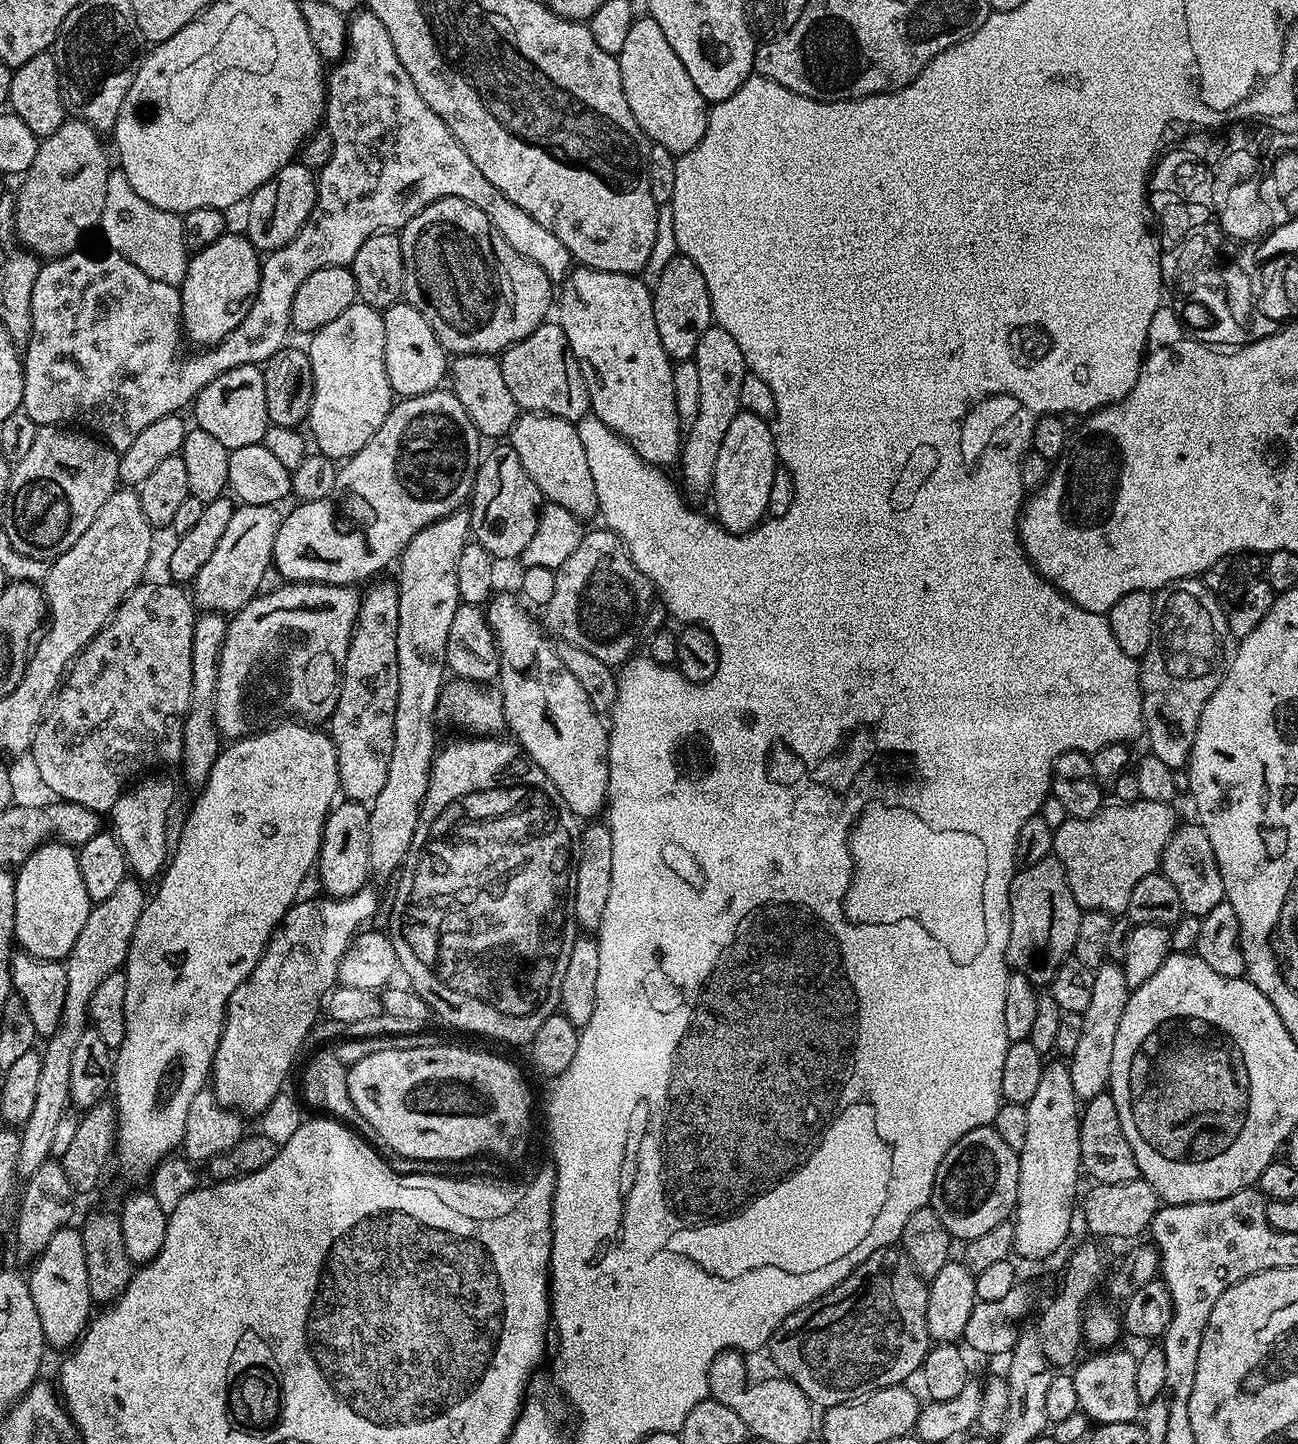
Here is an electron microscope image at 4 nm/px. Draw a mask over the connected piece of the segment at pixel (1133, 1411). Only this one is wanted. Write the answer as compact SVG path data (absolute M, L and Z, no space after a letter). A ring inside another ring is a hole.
M1120 1346L1096 1350L1091 1354L1093 1356L1089 1360L1081 1359L1071 1373L1078 1390L1079 1411L1085 1412L1089 1421L1097 1425L1139 1421L1142 1416L1142 1404L1140 1408L1142 1364L1138 1356L1132 1352L1123 1352Z

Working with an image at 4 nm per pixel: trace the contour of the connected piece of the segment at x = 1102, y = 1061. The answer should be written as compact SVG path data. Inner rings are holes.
M1105 962L1095 969L1095 974L1090 1006L1086 1006L1083 1012L1082 1039L1078 1041L1078 1047L1067 1061L1070 1080L1074 1082L1074 1094L1084 1102L1108 1087L1110 1058L1114 1058L1114 1034L1118 1034L1118 1022L1122 1022L1122 1010L1126 1010L1130 995L1126 974L1119 963Z

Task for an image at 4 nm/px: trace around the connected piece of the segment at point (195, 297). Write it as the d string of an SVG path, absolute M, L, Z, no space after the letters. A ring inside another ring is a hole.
M244 234L222 235L189 259L188 273L180 288L182 326L189 341L216 344L240 325L258 294L261 263L261 253Z

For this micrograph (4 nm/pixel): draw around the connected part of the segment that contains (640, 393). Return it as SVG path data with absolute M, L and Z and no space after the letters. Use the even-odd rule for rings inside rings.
M580 266L569 271L562 287L564 289L561 292L559 289L558 292L558 323L582 370L591 415L596 416L607 428L613 428L619 436L623 436L648 463L657 466L675 465L680 459L682 425L674 402L674 364L662 346L662 338L658 338L658 326L654 326L649 285L636 274L599 272Z

